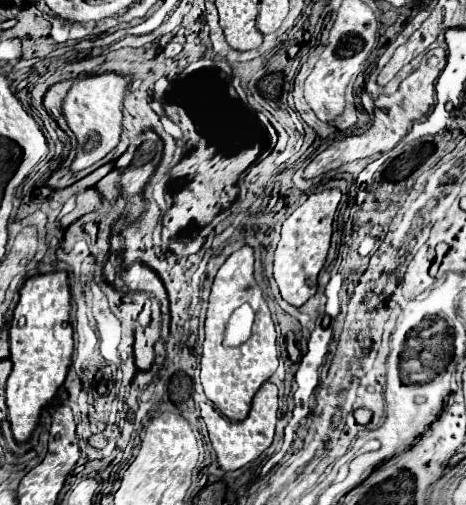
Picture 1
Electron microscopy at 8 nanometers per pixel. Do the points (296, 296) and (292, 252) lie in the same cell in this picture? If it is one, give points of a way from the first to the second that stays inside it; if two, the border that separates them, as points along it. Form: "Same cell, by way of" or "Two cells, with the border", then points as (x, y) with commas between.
Same cell, by way of (292, 297)

